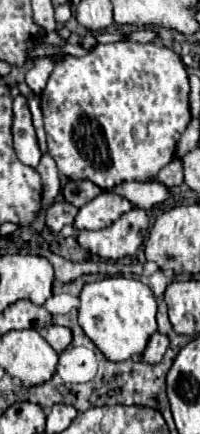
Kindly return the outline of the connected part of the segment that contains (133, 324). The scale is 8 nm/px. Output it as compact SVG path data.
M108 277L96 283L88 283L80 293L80 309L78 309L78 323L84 333L92 339L92 343L104 353L110 361L126 361L132 355L142 355L146 343L152 333L156 333L156 297L148 285L134 277Z

